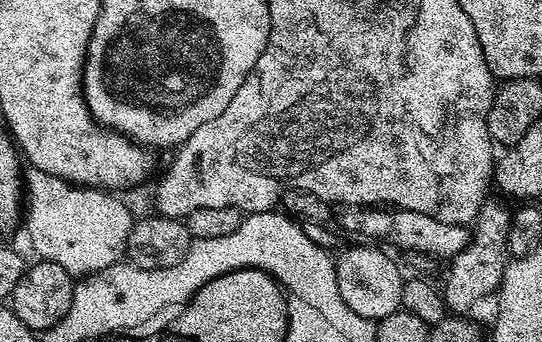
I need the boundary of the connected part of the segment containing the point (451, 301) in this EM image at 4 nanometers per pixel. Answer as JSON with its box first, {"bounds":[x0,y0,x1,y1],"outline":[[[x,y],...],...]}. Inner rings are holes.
{"bounds":[441,198,512,314],"outline":[[[488,198],[483,201],[481,210],[473,221],[471,241],[461,250],[461,254],[454,256],[446,265],[447,277],[441,285],[441,295],[446,307],[455,314],[470,313],[470,308],[478,302],[482,296],[487,296],[498,289],[503,281],[503,275],[509,263],[507,250],[507,235],[509,234],[509,222],[512,209],[502,204],[502,199]]]}

